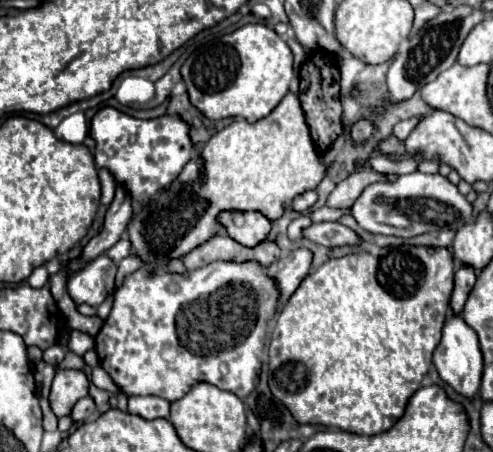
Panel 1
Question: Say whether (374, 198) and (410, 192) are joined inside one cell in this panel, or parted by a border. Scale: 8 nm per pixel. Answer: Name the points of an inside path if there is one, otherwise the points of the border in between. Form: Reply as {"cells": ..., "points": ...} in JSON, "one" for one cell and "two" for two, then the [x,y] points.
{"cells":"one","points":[[388,191]]}

